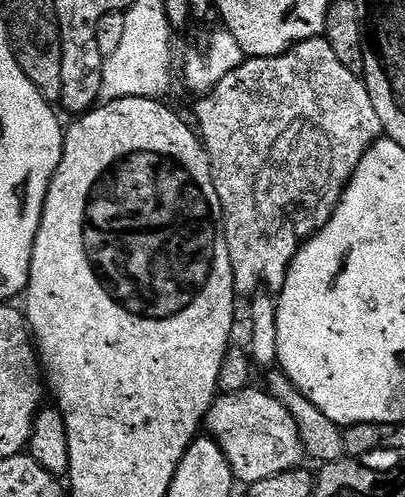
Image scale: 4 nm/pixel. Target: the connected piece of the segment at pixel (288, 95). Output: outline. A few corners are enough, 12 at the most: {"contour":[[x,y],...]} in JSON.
{"contour":[[324,39],[201,97],[234,291],[281,292],[383,135]]}

